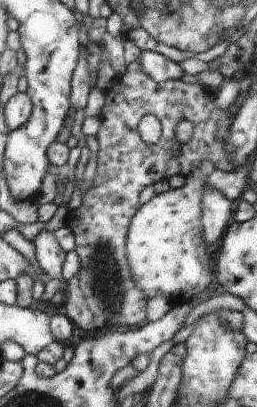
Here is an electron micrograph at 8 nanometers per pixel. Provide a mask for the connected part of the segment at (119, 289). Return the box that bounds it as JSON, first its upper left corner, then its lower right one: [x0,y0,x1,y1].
[63,62,234,331]

